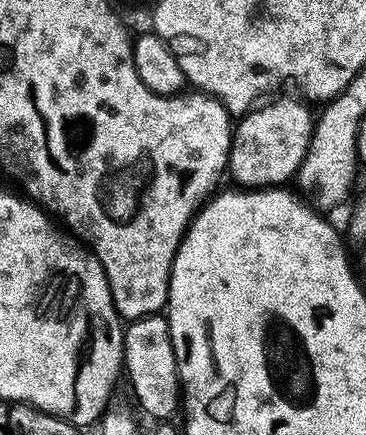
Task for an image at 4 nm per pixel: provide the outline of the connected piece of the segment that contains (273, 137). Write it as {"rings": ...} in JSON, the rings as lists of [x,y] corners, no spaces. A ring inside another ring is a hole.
{"rings":[[[277,95],[275,98],[277,100],[269,99],[267,102],[269,104],[261,103],[259,106],[253,107],[252,111],[244,113],[243,116],[239,117],[238,123],[235,125],[233,134],[232,134],[232,145],[230,146],[230,154],[228,155],[228,166],[227,171],[229,177],[232,176],[232,182],[239,187],[244,189],[250,188],[266,188],[266,187],[277,187],[285,185],[297,175],[299,168],[302,166],[302,162],[306,158],[306,150],[310,146],[310,138],[312,137],[312,130],[314,127],[314,112],[311,112],[309,105],[305,103],[303,99],[297,98],[295,95],[292,96],[280,96]]]}

